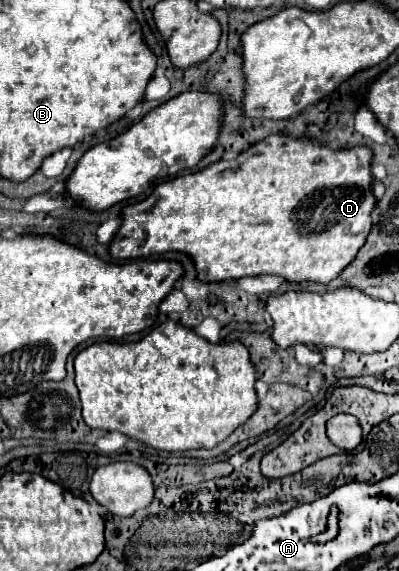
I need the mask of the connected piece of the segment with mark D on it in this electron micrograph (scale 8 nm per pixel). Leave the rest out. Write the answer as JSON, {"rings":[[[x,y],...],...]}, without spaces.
{"rings":[[[270,135],[250,149],[242,151],[236,159],[230,161],[218,161],[206,169],[200,169],[196,173],[178,175],[170,181],[160,183],[152,195],[140,203],[128,205],[122,211],[122,227],[114,235],[110,243],[110,253],[120,259],[134,259],[134,257],[146,257],[152,253],[164,253],[164,251],[188,251],[188,255],[194,259],[198,277],[206,283],[212,281],[228,281],[228,279],[240,279],[246,275],[278,275],[286,281],[312,281],[312,283],[330,283],[336,279],[346,265],[358,255],[360,247],[366,243],[370,231],[372,231],[372,209],[376,207],[376,197],[372,193],[372,149],[368,147],[350,147],[350,149],[330,149],[326,145],[314,143],[310,137],[286,137],[286,135]]]}

